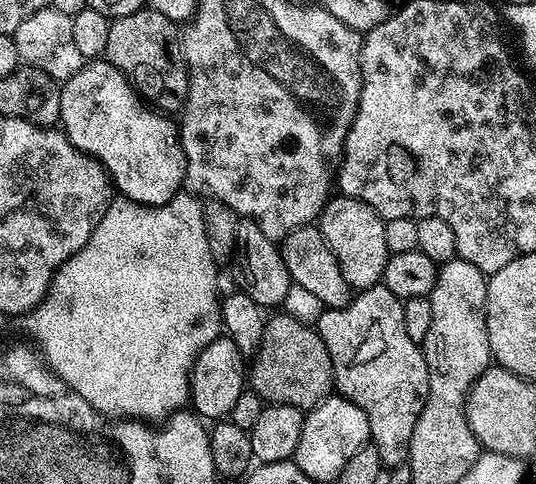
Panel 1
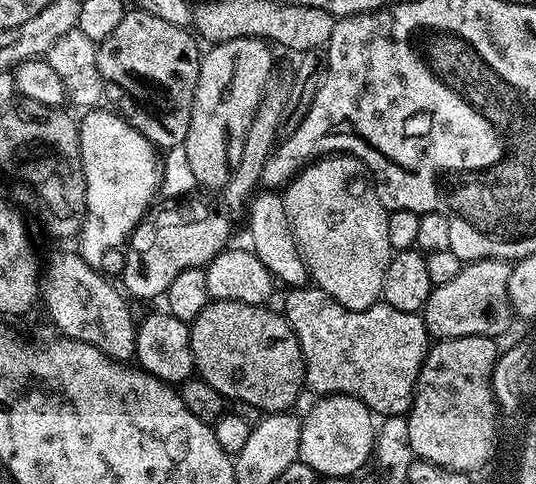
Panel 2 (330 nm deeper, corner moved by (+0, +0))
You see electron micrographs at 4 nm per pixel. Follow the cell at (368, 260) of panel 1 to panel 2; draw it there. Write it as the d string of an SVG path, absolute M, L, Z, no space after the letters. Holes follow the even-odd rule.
M329 154L301 167L282 195L311 283L349 312L378 303L394 253L386 227L389 211L377 198L364 165L347 154Z

